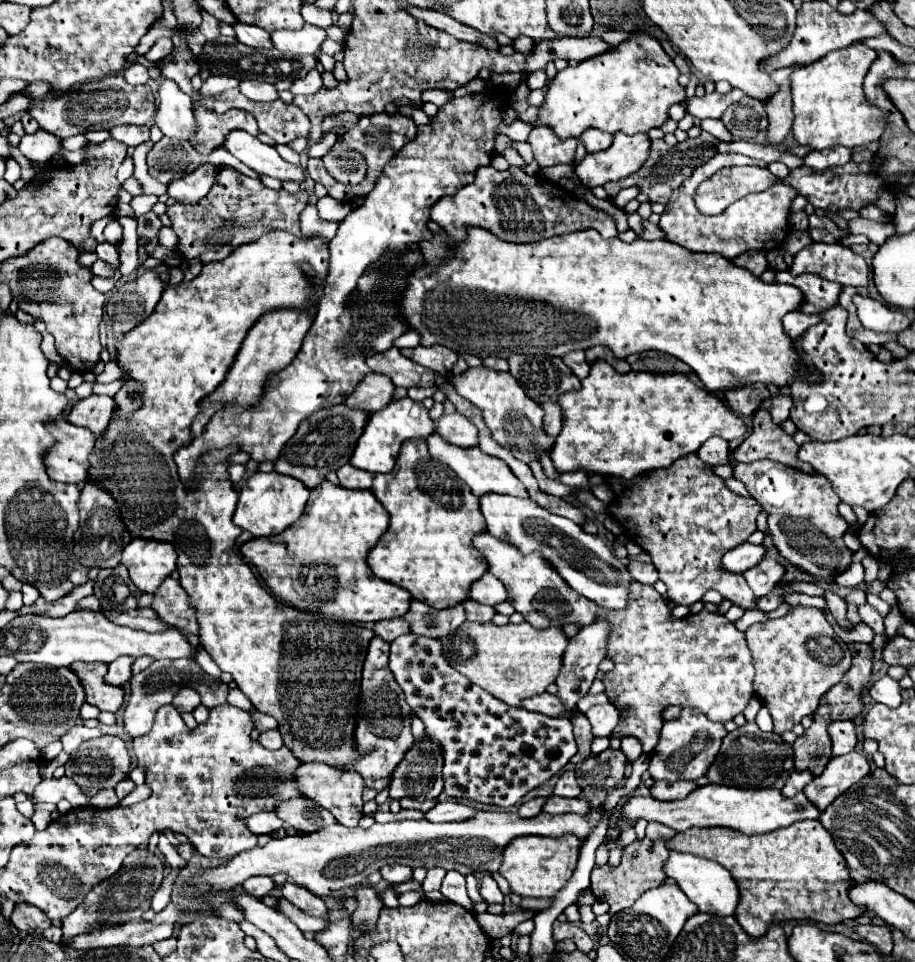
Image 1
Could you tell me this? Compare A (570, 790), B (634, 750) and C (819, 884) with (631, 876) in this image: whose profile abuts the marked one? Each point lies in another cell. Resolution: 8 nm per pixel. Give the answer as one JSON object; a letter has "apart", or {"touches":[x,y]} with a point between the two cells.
{"A":"apart","B":"apart","C":{"touches":[668,841]}}

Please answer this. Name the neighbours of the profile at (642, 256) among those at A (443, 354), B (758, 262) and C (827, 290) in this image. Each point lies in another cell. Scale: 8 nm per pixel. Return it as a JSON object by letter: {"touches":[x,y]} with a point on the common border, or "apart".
{"A":{"touches":[442,345]},"B":{"touches":[744,268]},"C":{"touches":[793,286]}}

